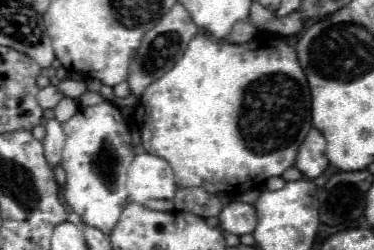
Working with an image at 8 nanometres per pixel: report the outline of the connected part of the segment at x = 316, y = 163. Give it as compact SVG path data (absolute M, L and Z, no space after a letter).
M311 129L303 145L299 147L295 167L309 179L319 177L327 169L329 161L325 157L325 139L317 129Z

